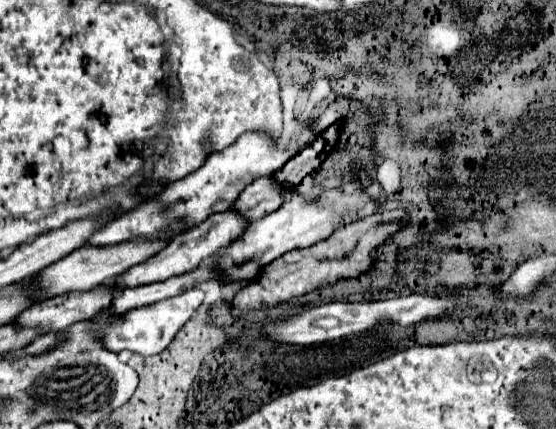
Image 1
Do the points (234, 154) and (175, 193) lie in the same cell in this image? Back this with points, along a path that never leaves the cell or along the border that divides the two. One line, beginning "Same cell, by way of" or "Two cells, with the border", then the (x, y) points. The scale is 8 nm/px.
Same cell, by way of (205, 173)

